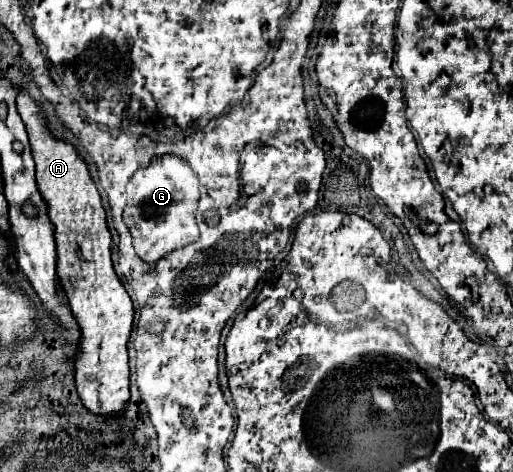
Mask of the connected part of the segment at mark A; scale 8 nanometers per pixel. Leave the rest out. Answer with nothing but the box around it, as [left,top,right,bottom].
[17,92,133,418]

